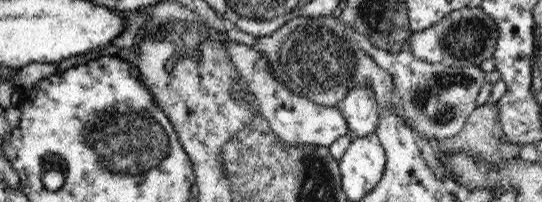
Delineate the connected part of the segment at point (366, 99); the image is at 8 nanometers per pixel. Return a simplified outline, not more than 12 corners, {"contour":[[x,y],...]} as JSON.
{"contour":[[369,86],[350,90],[340,108],[351,139],[375,132],[380,112]]}

